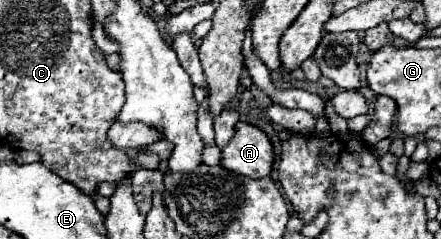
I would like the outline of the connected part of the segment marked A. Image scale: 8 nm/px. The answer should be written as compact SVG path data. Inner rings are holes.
M237 122L235 136L221 150L221 166L249 178L269 176L273 166L273 146L257 126Z

